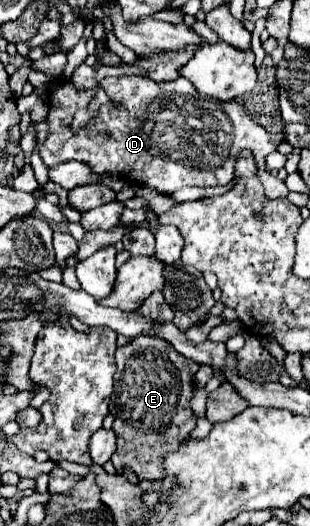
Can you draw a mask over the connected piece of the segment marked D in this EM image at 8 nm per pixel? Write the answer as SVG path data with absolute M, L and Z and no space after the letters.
M122 76L122 78L104 78L100 82L100 88L106 90L110 104L100 106L94 120L90 120L86 126L82 126L76 134L72 132L72 118L78 108L86 108L90 100L96 96L96 88L92 90L74 90L74 84L70 80L64 82L50 82L48 84L48 136L40 144L40 158L42 162L52 168L56 164L68 162L68 160L80 160L88 164L96 174L118 174L126 176L128 180L150 186L158 190L160 194L172 194L184 186L224 186L234 180L234 162L242 148L248 148L254 152L256 164L260 170L266 168L266 156L271 151L276 151L279 143L271 141L270 132L266 132L262 126L258 126L236 100L218 102L214 98L206 98L204 94L198 94L194 84L186 78L178 78L174 82L152 82L150 78L142 76Z

